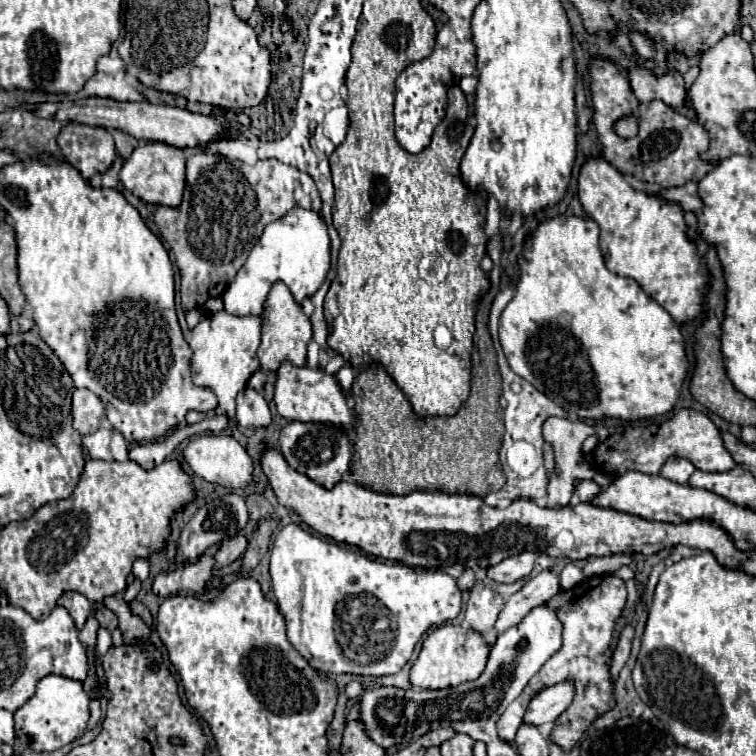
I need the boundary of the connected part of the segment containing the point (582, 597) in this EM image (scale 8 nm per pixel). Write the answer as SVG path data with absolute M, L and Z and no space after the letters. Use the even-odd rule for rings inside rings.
M605 575L605 577L589 577L583 583L579 583L573 589L559 591L553 595L545 605L555 609L561 625L563 625L563 645L561 649L541 667L541 671L529 681L521 697L509 705L509 709L499 717L497 721L497 732L499 738L505 742L514 740L512 734L519 726L527 711L527 705L531 697L535 697L541 689L553 687L557 683L571 681L575 687L573 703L567 707L567 711L555 721L549 739L557 747L561 747L565 753L569 753L583 733L589 729L589 725L615 707L615 685L611 681L611 637L615 629L615 621L621 617L621 611L627 601L627 589L621 577Z

